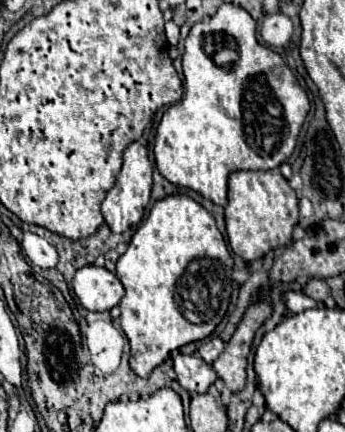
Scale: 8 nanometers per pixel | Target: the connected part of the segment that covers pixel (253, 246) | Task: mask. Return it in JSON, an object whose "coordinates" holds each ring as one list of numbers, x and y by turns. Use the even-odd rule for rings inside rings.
{"coordinates":[[279,169,271,171,235,171,229,175,229,203,225,207,225,223,229,245,235,255,245,261,261,259,267,251,289,247,293,227,299,221,299,203,289,181]]}

